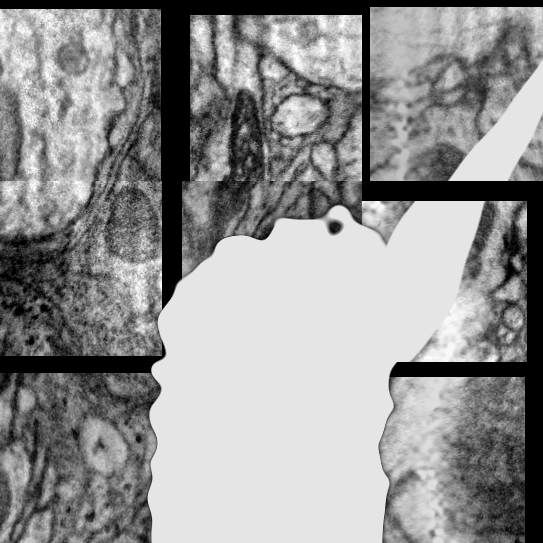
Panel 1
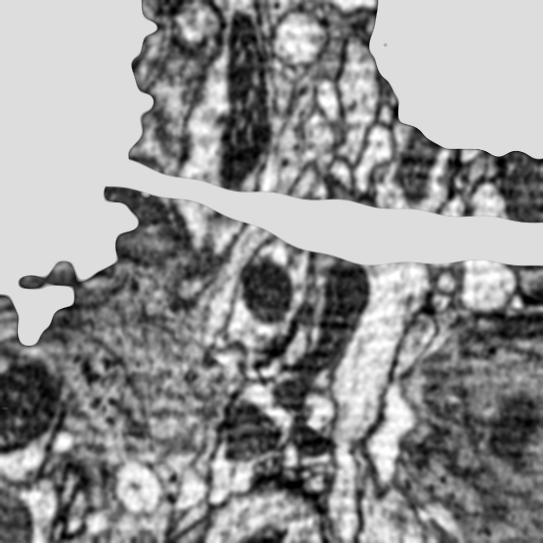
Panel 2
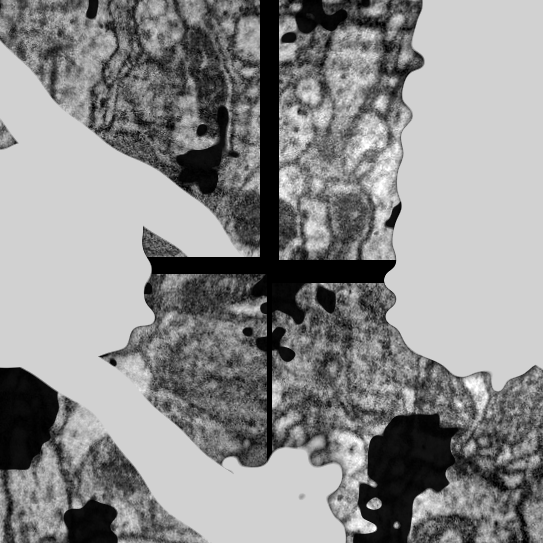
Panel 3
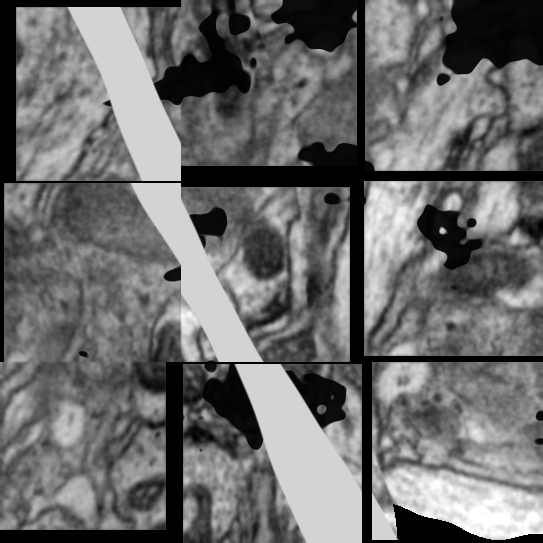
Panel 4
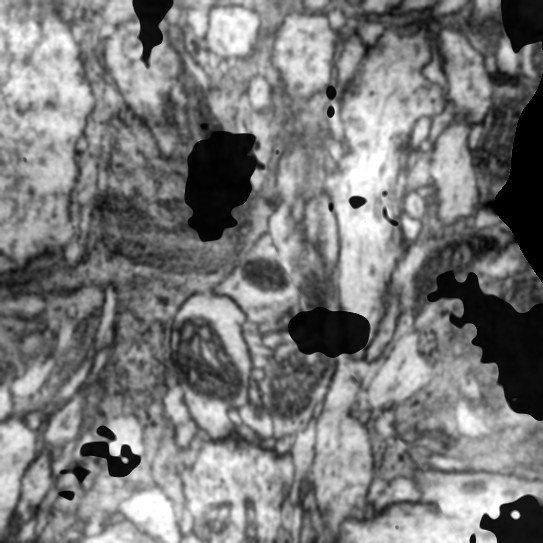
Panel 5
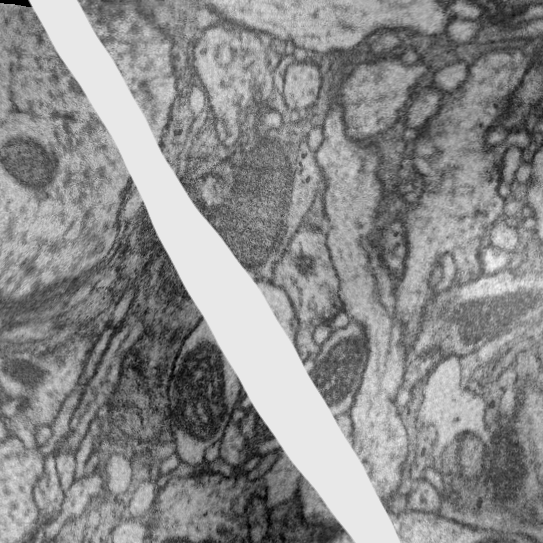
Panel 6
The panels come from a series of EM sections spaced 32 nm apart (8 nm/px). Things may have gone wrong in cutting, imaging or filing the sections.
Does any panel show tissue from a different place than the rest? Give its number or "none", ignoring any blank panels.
none

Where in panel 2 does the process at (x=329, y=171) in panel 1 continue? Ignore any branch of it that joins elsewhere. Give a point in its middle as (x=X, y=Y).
(x=328, y=97)

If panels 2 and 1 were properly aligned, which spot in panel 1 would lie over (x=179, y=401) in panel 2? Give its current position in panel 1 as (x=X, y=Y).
(x=119, y=345)

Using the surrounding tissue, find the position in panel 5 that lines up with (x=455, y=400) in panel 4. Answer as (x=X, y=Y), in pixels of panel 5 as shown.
(x=446, y=391)

